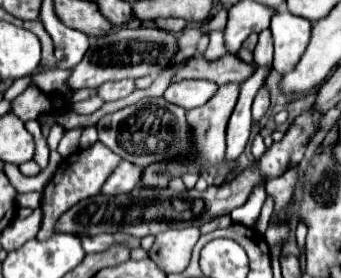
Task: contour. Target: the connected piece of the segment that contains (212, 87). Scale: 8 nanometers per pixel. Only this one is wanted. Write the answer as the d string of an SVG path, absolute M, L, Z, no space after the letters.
M178 81L164 91L164 99L184 109L194 109L208 103L216 91L218 85L212 81Z

